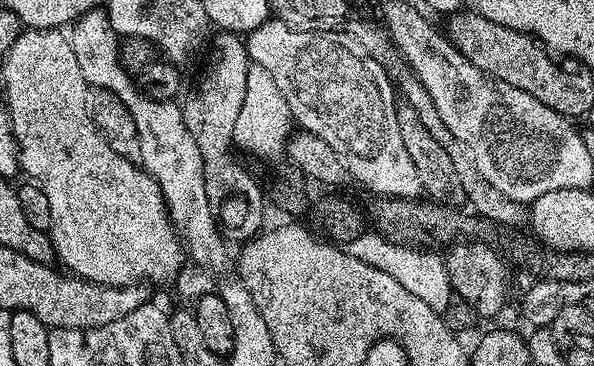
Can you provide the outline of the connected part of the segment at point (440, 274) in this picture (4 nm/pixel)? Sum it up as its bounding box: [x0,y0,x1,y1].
[347,232,453,312]

